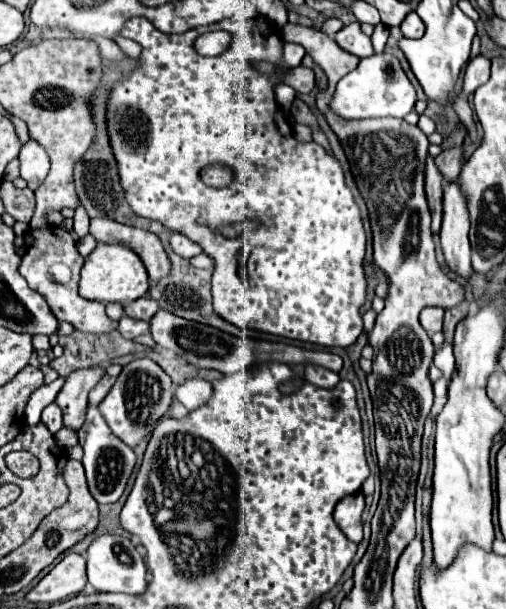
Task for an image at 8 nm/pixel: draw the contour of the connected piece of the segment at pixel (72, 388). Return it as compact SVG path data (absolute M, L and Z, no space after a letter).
M96 365L96 367L76 369L66 377L64 387L60 389L60 393L56 397L56 405L64 413L66 429L78 431L82 427L84 415L86 415L86 405L88 405L88 393L104 377L104 373L106 373L106 369Z

